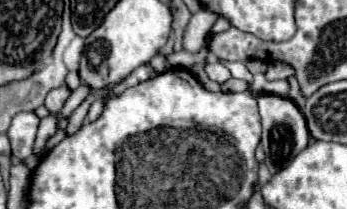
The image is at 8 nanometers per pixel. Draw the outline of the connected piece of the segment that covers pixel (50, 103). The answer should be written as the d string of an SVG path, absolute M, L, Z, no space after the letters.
M65 86L51 90L51 92L47 94L47 98L45 98L45 108L49 110L49 114L59 114L61 108L63 108L63 104L65 104L65 100L69 98L69 94L71 94L71 92L69 92Z

